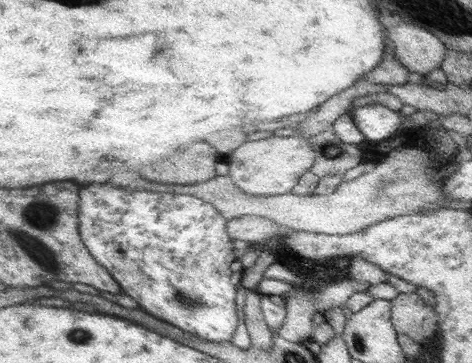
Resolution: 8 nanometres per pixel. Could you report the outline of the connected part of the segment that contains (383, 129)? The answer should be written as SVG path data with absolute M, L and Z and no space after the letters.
M375 104L355 108L351 115L361 132L373 142L383 142L403 133L401 116L385 106Z

